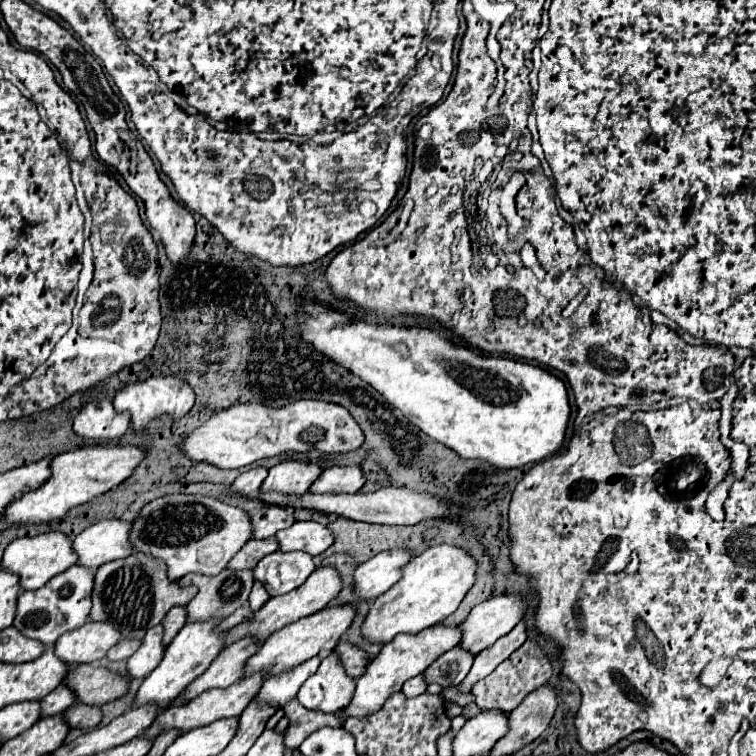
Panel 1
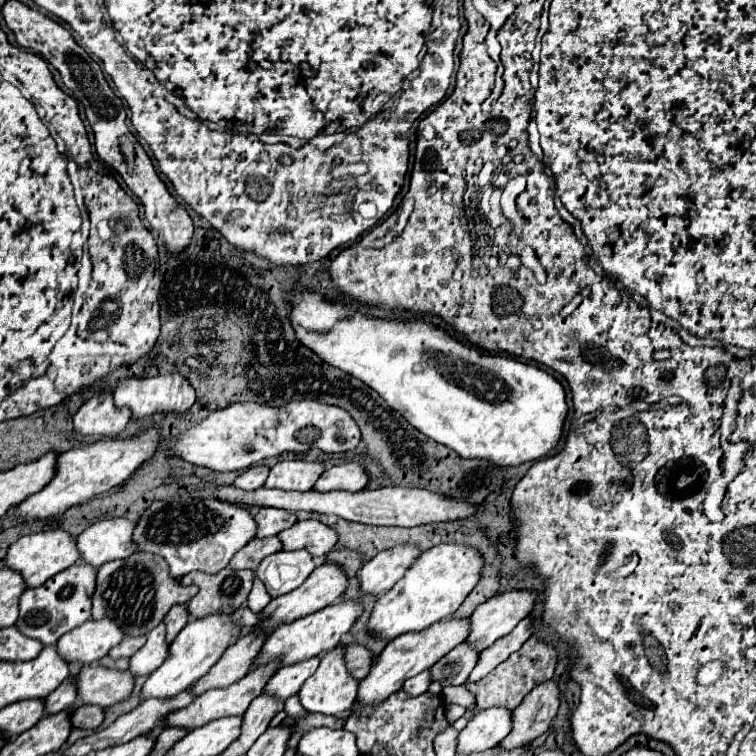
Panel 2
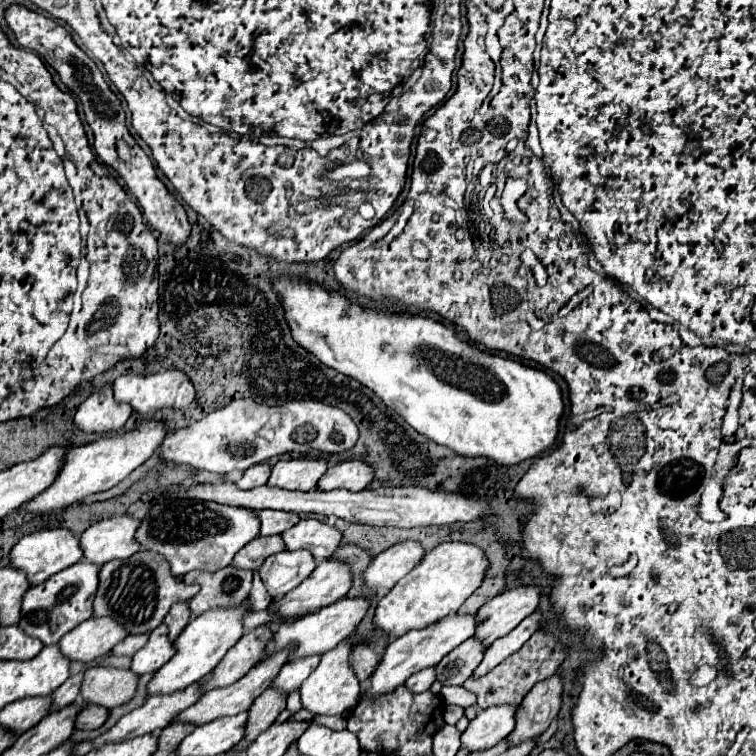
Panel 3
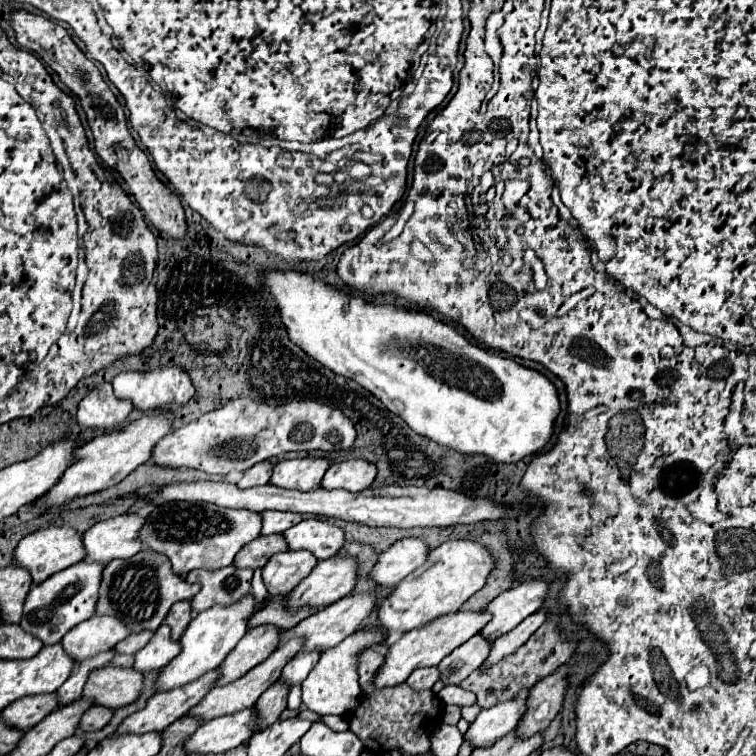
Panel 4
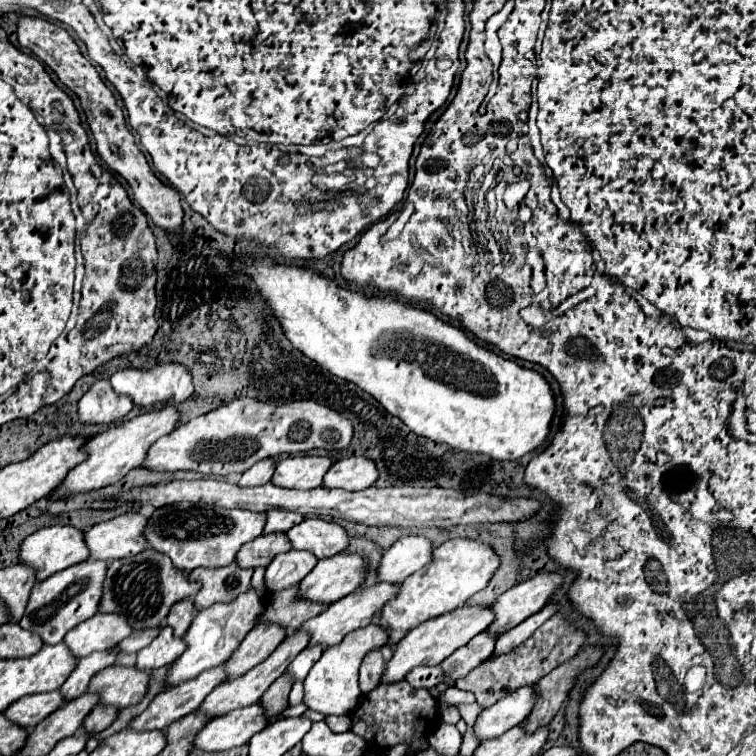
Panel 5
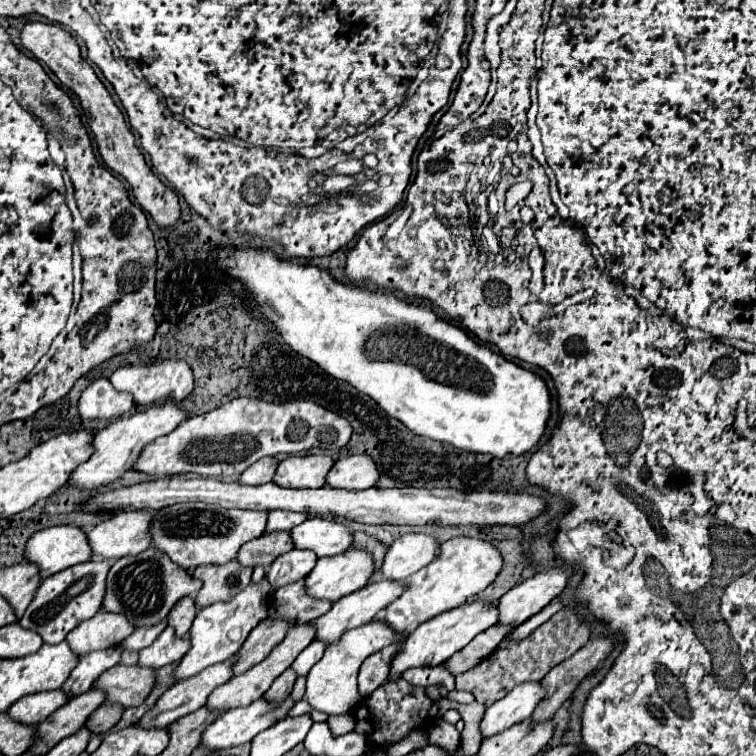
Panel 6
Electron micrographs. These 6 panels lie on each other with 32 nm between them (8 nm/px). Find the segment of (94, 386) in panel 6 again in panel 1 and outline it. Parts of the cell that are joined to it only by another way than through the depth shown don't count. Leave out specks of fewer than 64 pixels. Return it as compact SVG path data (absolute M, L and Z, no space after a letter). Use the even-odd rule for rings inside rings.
M110 398L88 402L74 418L74 432L98 442L120 440L130 424L128 414L118 414Z

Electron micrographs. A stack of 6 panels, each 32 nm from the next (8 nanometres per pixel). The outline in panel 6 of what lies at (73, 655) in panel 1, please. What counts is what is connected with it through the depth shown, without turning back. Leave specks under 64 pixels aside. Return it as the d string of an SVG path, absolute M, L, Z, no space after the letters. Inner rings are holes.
M100 610L90 620L78 624L66 636L66 642L78 656L84 656L92 650L106 650L110 646L120 644L132 632L134 632L134 626L130 626L124 614L110 614Z

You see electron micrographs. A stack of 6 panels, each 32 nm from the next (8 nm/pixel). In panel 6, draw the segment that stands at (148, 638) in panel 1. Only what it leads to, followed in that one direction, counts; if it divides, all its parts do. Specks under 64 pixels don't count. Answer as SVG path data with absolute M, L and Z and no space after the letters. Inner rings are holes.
M168 626L156 638L156 642L152 642L148 648L140 650L138 664L148 666L148 668L162 668L166 664L180 662L182 654L186 654L188 648L190 648L190 640L188 638L178 638L174 634L174 628Z

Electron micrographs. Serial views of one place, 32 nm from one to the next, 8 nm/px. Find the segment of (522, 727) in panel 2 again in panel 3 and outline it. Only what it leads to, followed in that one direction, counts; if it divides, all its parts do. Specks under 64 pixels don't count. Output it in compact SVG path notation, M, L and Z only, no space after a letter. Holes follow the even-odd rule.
M554 674L552 678L546 678L538 682L522 702L522 710L518 710L516 716L516 728L508 736L512 744L530 740L540 736L550 722L556 718L562 704L562 678L560 674Z

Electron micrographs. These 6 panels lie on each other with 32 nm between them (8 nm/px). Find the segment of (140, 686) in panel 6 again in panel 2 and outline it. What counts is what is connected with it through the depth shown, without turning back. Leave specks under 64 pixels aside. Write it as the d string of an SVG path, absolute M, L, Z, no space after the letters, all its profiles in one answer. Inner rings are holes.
M84 666L78 674L78 694L84 704L96 704L102 708L114 706L130 698L134 690L134 676L130 670L116 670L104 666Z

